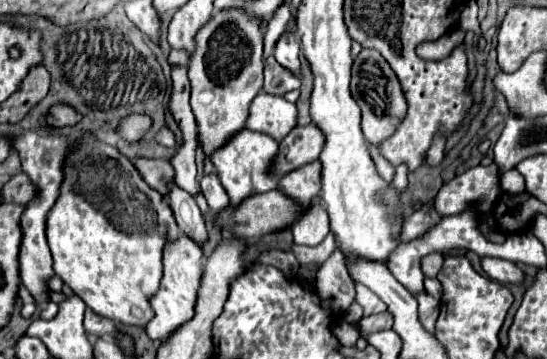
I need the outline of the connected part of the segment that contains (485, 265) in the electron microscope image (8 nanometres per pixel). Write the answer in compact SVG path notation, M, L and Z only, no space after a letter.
M484 257L482 259L482 269L488 273L488 277L492 277L498 283L522 283L524 281L524 271L510 261L504 259L492 259L492 257Z

